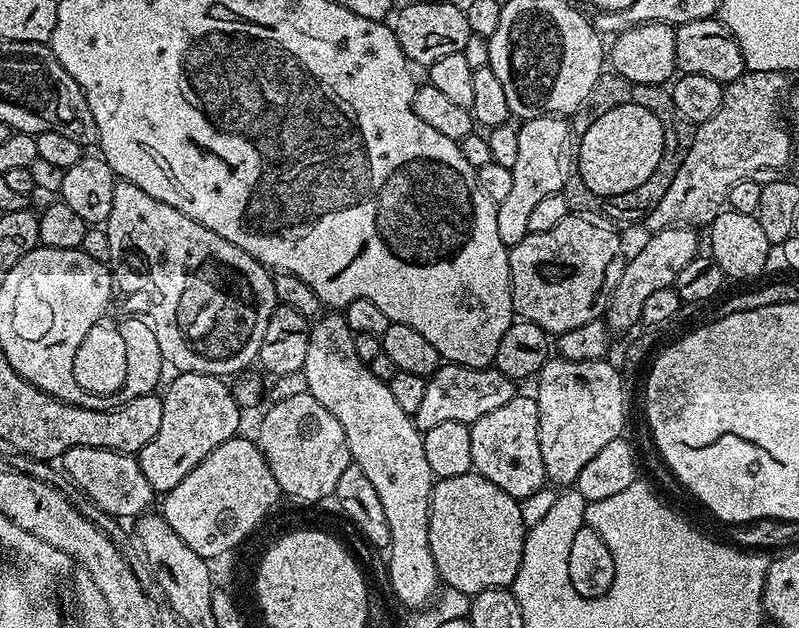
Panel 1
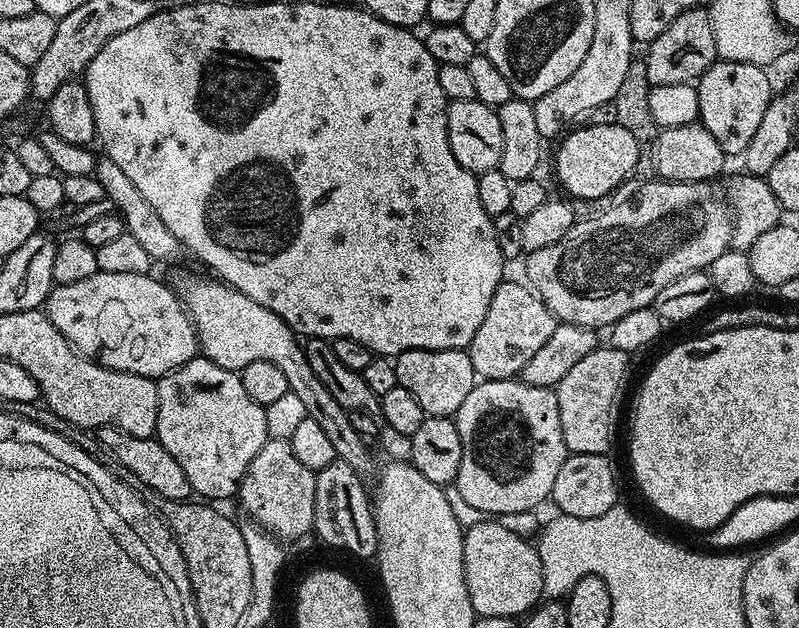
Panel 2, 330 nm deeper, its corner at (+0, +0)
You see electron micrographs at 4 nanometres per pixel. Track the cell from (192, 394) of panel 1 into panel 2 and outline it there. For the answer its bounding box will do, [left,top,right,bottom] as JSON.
[155,354,269,502]

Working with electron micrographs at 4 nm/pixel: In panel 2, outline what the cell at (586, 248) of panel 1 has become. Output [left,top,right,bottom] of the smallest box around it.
[523,178,732,330]

